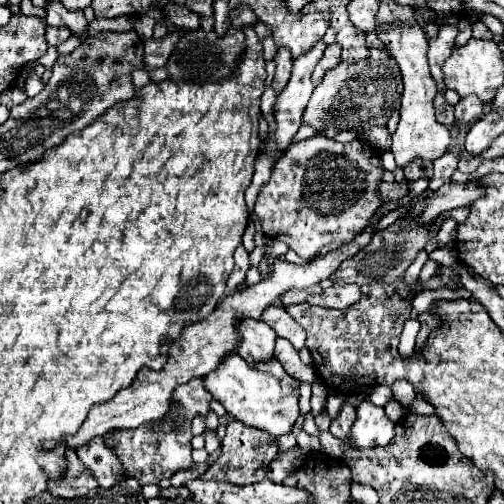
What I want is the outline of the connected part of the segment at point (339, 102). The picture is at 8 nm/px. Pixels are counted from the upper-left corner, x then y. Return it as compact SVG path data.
M372 48L366 60L354 64L342 62L324 76L322 84L316 86L310 98L302 120L304 124L320 128L326 138L334 138L340 130L354 130L364 134L372 126L384 126L390 120L392 112L400 108L400 96L402 74L398 64L386 50Z

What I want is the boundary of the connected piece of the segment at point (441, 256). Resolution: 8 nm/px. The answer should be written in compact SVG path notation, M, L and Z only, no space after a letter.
M446 246L446 248L438 248L438 250L434 250L434 252L430 254L430 260L438 262L440 266L450 266L450 264L454 264L454 262L458 260L458 254L454 252L454 248Z

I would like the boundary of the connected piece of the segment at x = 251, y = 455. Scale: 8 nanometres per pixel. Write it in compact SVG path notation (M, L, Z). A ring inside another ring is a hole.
M234 420L226 426L226 436L222 440L222 456L200 478L202 480L224 480L224 482L232 482L236 486L256 484L266 478L266 470L262 468L262 462L274 460L276 454L278 454L278 442L272 434L266 434L264 430L250 428L250 426Z

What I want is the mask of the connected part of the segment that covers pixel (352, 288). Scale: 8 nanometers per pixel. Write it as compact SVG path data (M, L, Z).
M334 284L318 296L308 296L306 302L312 306L322 306L322 308L348 308L350 304L360 300L360 288L356 284Z

